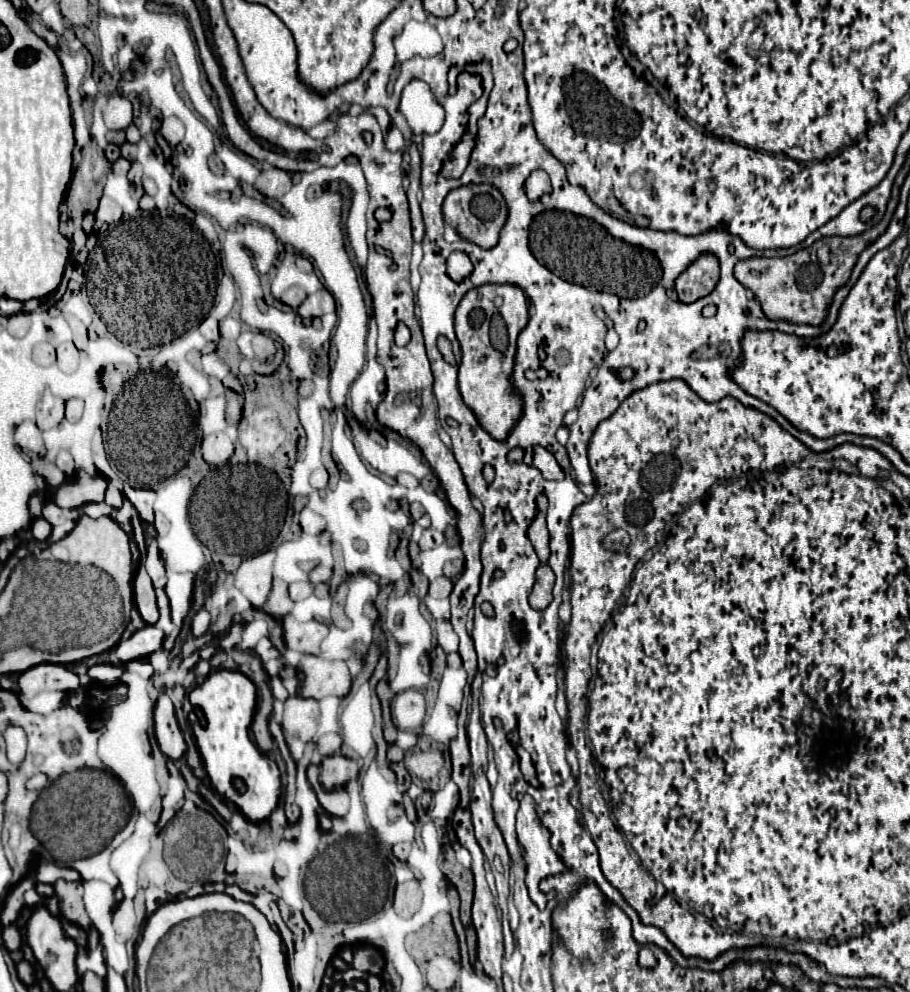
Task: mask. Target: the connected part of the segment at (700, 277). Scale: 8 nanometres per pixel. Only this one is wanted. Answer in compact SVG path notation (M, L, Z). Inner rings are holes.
M701 254L675 280L675 290L681 302L695 302L707 296L719 282L719 260L715 254Z

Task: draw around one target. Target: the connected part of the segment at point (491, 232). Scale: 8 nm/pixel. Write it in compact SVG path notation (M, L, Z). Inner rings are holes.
M469 184L455 188L447 194L443 202L443 216L449 226L453 226L461 236L469 242L475 242L481 248L493 248L499 240L499 232L503 230L509 210L503 194L491 184Z

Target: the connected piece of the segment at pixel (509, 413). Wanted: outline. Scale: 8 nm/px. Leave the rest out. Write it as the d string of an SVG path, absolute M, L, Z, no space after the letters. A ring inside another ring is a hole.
M483 284L479 288L473 288L463 296L455 312L455 334L463 350L463 360L459 366L459 390L465 404L475 412L479 424L497 440L505 440L505 436L521 416L523 402L517 394L513 394L509 374L513 370L517 334L527 326L527 322L529 322L529 300L525 292L513 284ZM489 322L491 322L491 342L501 352L507 348L505 332L509 330L509 348L505 360L491 360Z

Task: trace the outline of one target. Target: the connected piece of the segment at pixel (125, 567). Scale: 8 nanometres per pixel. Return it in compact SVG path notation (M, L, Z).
M81 516L81 526L75 526L67 538L55 542L53 550L53 560L61 562L75 562L81 566L97 566L99 570L105 570L107 576L111 576L111 582L115 580L119 594L121 594L124 613L124 627L131 620L131 578L133 578L133 568L131 568L131 550L129 550L129 536L123 532L123 528L109 516L103 518L89 518Z

